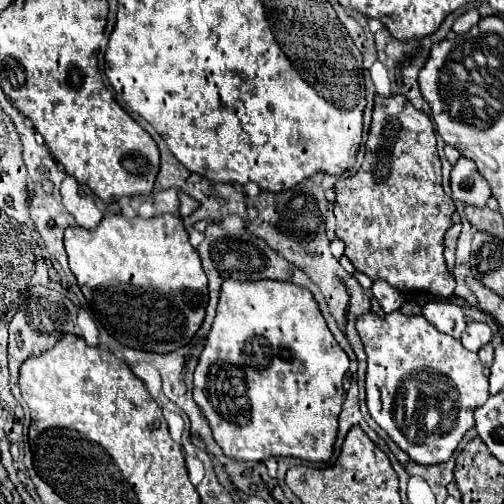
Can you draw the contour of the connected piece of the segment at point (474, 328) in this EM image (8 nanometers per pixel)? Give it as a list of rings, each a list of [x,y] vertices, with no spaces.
[[[469,322],[467,330],[461,336],[461,342],[467,350],[477,352],[481,346],[489,344],[493,340],[493,332],[485,322]]]

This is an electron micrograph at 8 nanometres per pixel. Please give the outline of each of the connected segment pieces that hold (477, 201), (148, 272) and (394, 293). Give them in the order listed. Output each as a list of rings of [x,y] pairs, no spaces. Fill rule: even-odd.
[[[459,158],[451,170],[451,190],[453,200],[461,200],[467,206],[485,208],[491,198],[487,180],[477,172],[477,166],[469,158]]]
[[[103,216],[97,228],[67,228],[65,250],[69,256],[69,268],[75,274],[83,296],[87,298],[93,318],[121,344],[137,350],[165,354],[187,346],[199,330],[209,300],[207,276],[201,268],[197,250],[189,244],[189,236],[179,216],[135,216],[131,220],[123,216]]]
[[[383,280],[375,282],[373,288],[371,288],[371,292],[373,292],[373,296],[377,298],[377,302],[381,304],[381,308],[383,308],[385,312],[395,312],[395,310],[399,310],[399,306],[401,306],[403,300],[405,300],[399,290],[395,290],[391,284],[387,284],[387,282],[383,282]]]

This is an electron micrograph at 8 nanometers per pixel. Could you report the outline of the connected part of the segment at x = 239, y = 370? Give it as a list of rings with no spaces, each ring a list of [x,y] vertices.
[[[227,278],[221,286],[221,296],[219,296],[219,306],[217,306],[217,316],[213,320],[211,332],[207,336],[205,348],[199,356],[199,364],[195,368],[195,390],[193,398],[201,412],[207,416],[215,442],[223,448],[225,456],[233,460],[243,460],[243,462],[257,462],[265,460],[269,456],[297,456],[301,460],[309,462],[327,462],[333,456],[333,444],[337,438],[337,418],[341,412],[343,404],[343,376],[349,368],[349,358],[347,354],[339,348],[335,338],[331,336],[317,302],[313,300],[313,294],[307,288],[301,288],[291,282],[275,282],[275,280],[249,280],[249,282],[235,282]]]

